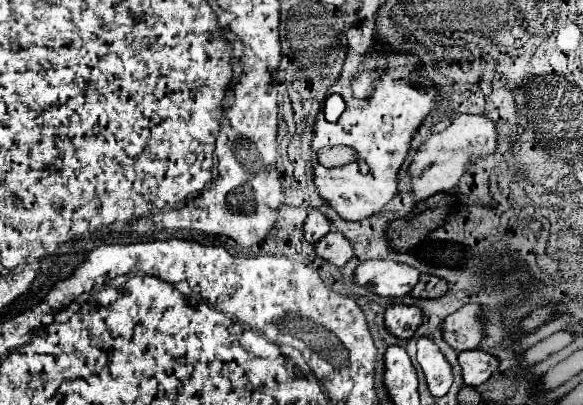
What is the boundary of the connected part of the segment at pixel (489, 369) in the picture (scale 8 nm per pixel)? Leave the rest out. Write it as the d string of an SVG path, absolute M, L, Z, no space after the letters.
M481 349L461 351L459 363L463 369L463 381L465 381L465 385L471 385L471 387L485 383L499 367L499 359L491 353L481 351Z

